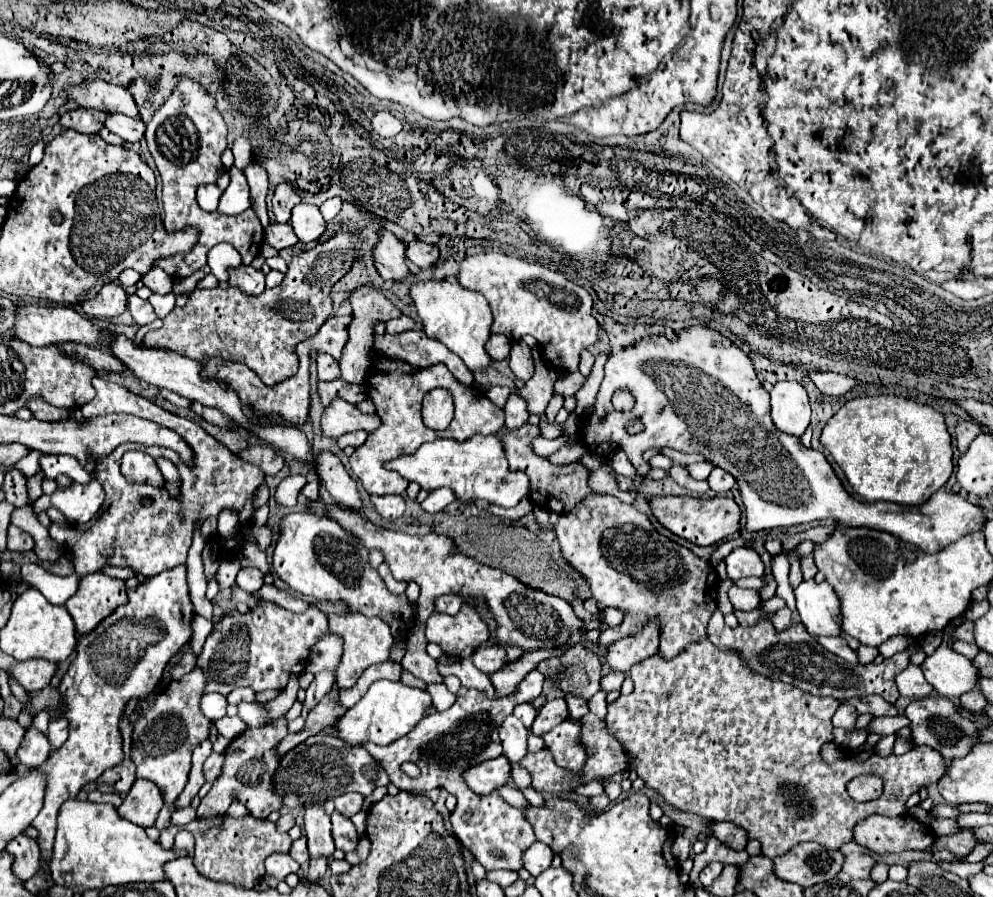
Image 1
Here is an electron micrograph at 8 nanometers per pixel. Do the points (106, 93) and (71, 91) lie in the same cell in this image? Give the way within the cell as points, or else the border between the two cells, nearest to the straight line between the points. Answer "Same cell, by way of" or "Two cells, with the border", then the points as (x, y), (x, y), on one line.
Same cell, by way of (103, 90), (91, 92)

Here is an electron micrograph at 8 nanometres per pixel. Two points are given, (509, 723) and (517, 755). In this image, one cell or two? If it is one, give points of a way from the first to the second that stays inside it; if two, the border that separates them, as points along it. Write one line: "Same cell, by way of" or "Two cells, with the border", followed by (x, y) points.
Same cell, by way of (512, 739)

